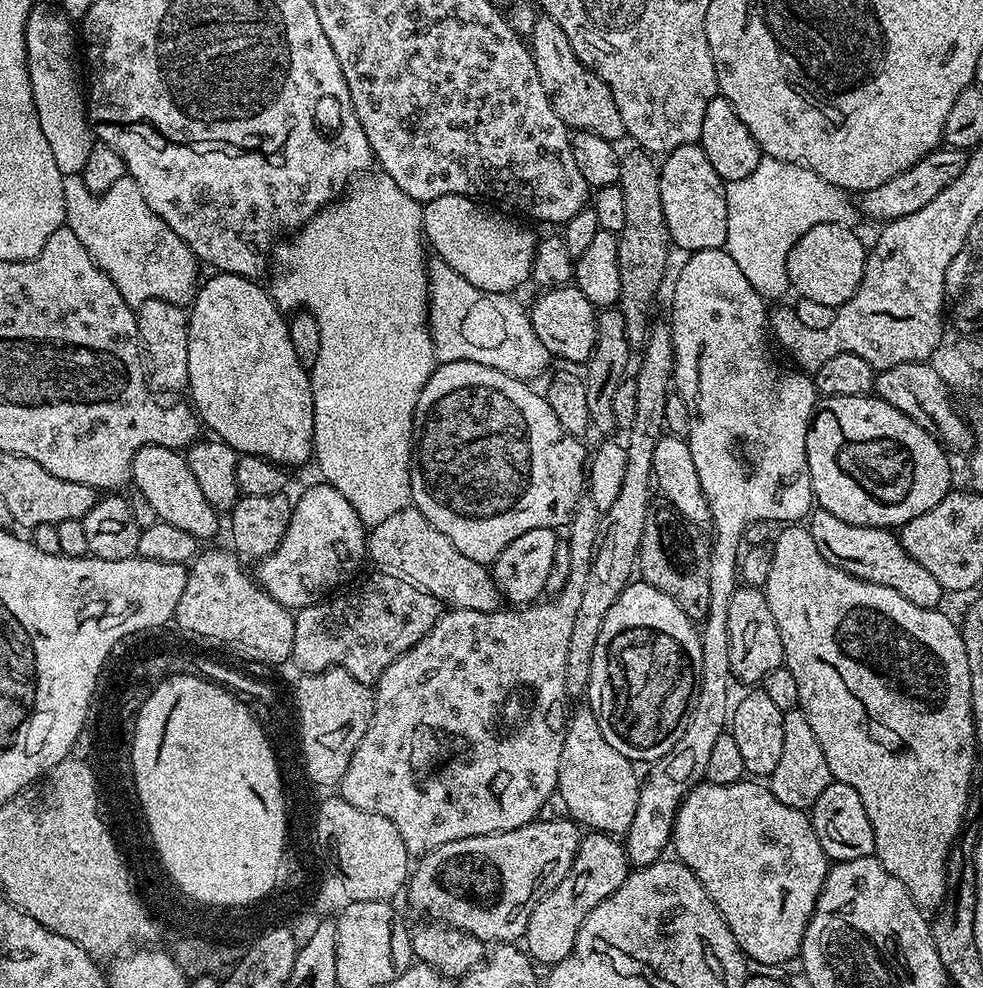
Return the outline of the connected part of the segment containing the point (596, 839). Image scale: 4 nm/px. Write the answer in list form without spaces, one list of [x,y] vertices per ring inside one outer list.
[[[589,831],[581,839],[580,849],[576,852],[572,869],[568,871],[566,878],[562,878],[562,882],[558,882],[558,886],[554,886],[554,890],[550,890],[550,894],[546,894],[546,898],[542,898],[538,906],[534,906],[534,914],[530,914],[528,929],[522,937],[523,943],[528,943],[526,951],[529,957],[537,965],[545,966],[557,964],[567,958],[572,952],[586,914],[590,914],[590,910],[594,910],[598,902],[610,898],[610,894],[614,894],[618,886],[622,886],[629,871],[628,852],[623,843],[615,835]]]

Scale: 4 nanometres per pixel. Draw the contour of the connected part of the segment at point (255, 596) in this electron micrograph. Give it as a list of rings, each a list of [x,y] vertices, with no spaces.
[[[220,548],[213,552],[201,551],[191,561],[186,590],[182,590],[182,598],[178,598],[180,623],[185,628],[195,629],[195,632],[220,636],[220,640],[236,640],[236,643],[248,644],[248,648],[257,651],[256,656],[268,656],[268,660],[274,660],[278,666],[283,665],[291,657],[294,646],[295,615],[274,598],[267,596],[249,573],[248,576],[244,573],[244,568],[240,565],[241,557],[235,551],[227,551],[223,552]]]

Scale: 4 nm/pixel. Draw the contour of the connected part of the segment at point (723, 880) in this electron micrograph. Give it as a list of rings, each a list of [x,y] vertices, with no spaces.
[[[752,778],[739,780],[736,784],[709,784],[707,782],[697,784],[696,787],[688,792],[684,801],[676,809],[676,823],[672,826],[670,844],[673,849],[676,847],[676,852],[674,852],[675,859],[681,860],[695,874],[698,882],[702,882],[706,894],[710,894],[714,906],[722,914],[726,926],[730,926],[730,934],[734,934],[740,951],[744,953],[745,957],[749,961],[757,960],[760,964],[784,964],[787,960],[795,961],[799,957],[802,938],[806,934],[806,926],[810,922],[812,911],[820,897],[820,891],[824,885],[830,861],[818,842],[818,834],[814,834],[814,826],[809,813],[778,802],[778,798],[774,798],[771,787],[764,785],[763,788],[760,784],[763,783],[757,782]]]

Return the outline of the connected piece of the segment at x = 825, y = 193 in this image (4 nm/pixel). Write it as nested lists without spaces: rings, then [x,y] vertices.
[[[764,156],[747,178],[727,181],[724,248],[760,296],[772,301],[789,295],[790,250],[806,230],[819,224],[855,225],[858,208],[848,200],[849,193],[814,174],[812,168]]]

